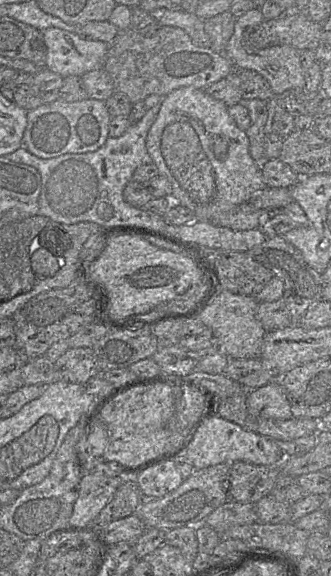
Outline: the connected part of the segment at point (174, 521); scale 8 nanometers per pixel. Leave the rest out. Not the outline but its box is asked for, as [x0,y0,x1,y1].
[135,463,230,530]

